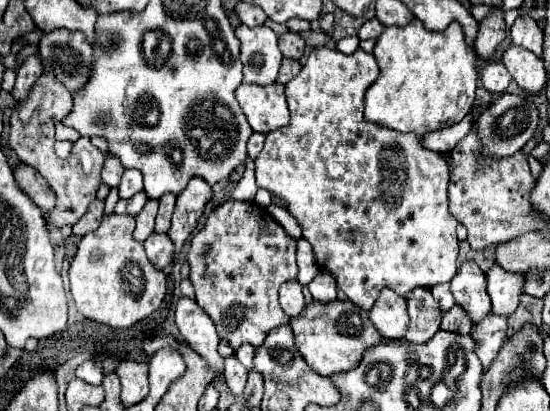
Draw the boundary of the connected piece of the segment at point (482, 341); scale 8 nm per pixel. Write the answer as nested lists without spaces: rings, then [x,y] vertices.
[[[490,313],[482,323],[474,325],[472,337],[476,341],[474,353],[482,361],[484,371],[488,371],[490,363],[494,361],[494,357],[498,355],[504,339],[506,339],[506,317]]]

